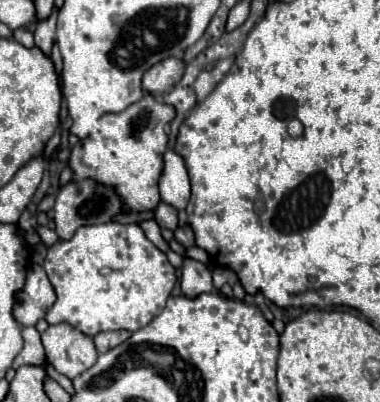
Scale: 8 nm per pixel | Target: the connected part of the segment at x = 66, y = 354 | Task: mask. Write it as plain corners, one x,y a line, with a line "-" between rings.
67,322
49,326
41,334
41,340
53,368
71,380
89,370
93,362
97,362
99,354
93,346
93,338
69,326

